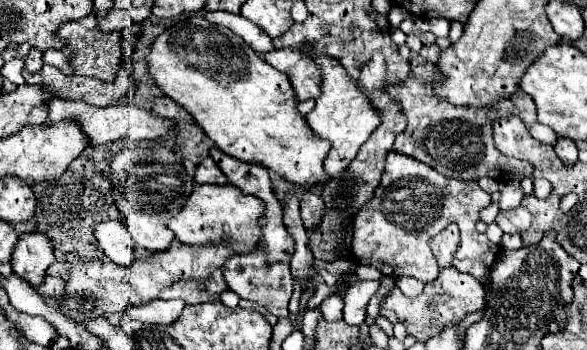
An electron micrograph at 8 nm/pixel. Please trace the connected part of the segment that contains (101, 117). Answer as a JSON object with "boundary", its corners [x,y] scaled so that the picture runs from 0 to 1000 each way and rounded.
{"boundary":[[[89,277],[82,294],[82,340],[78,357],[95,357],[102,346],[123,346],[136,363],[136,374],[147,386],[150,414],[164,420],[164,414],[177,414],[187,403],[201,403],[208,391],[221,391],[225,403],[245,403],[245,397],[266,397],[273,386],[279,386],[290,363],[296,363],[293,346],[273,340],[256,329],[252,317],[232,306],[232,300],[194,300],[194,306],[181,306],[181,311],[160,311],[153,300],[143,300],[140,289],[109,289],[109,283],[95,283]]]}

